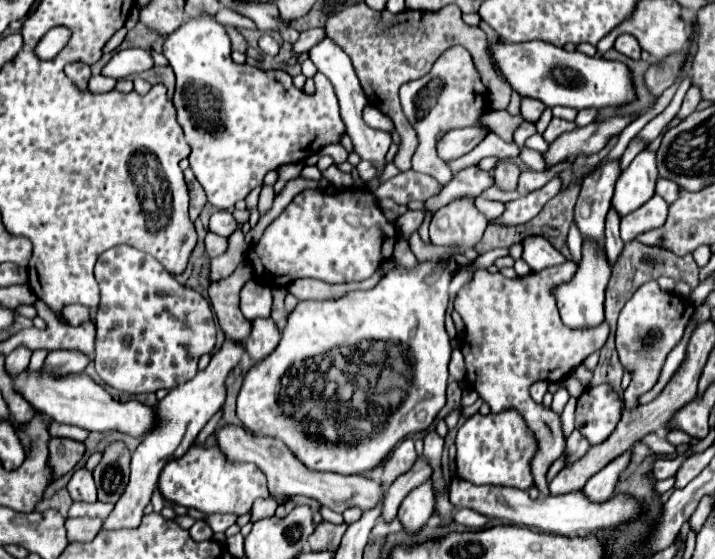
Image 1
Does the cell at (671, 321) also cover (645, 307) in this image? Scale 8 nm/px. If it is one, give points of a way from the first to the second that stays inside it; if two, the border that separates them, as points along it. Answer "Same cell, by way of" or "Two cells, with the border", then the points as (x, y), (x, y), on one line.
Same cell, by way of (658, 320)

